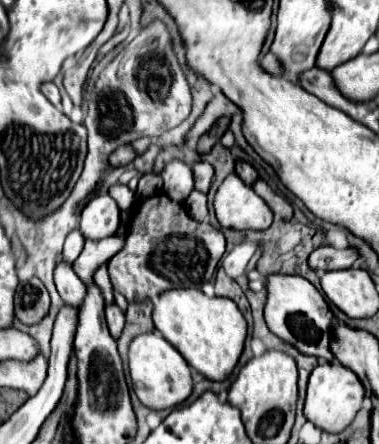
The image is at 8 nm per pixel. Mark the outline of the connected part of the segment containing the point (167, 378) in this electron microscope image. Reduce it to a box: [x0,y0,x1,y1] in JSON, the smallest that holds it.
[129,332,193,410]

